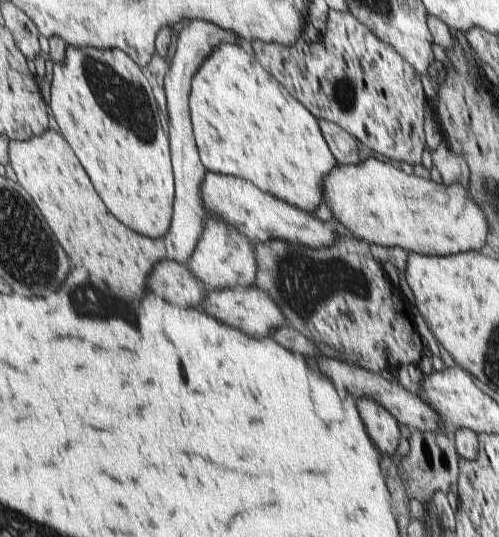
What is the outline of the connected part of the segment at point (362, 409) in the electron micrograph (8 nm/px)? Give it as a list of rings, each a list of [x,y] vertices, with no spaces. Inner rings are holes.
[[[358,398],[359,416],[363,421],[363,426],[375,444],[375,448],[380,449],[382,455],[395,454],[397,442],[399,442],[399,424],[397,419],[382,404],[377,404],[371,398]]]

